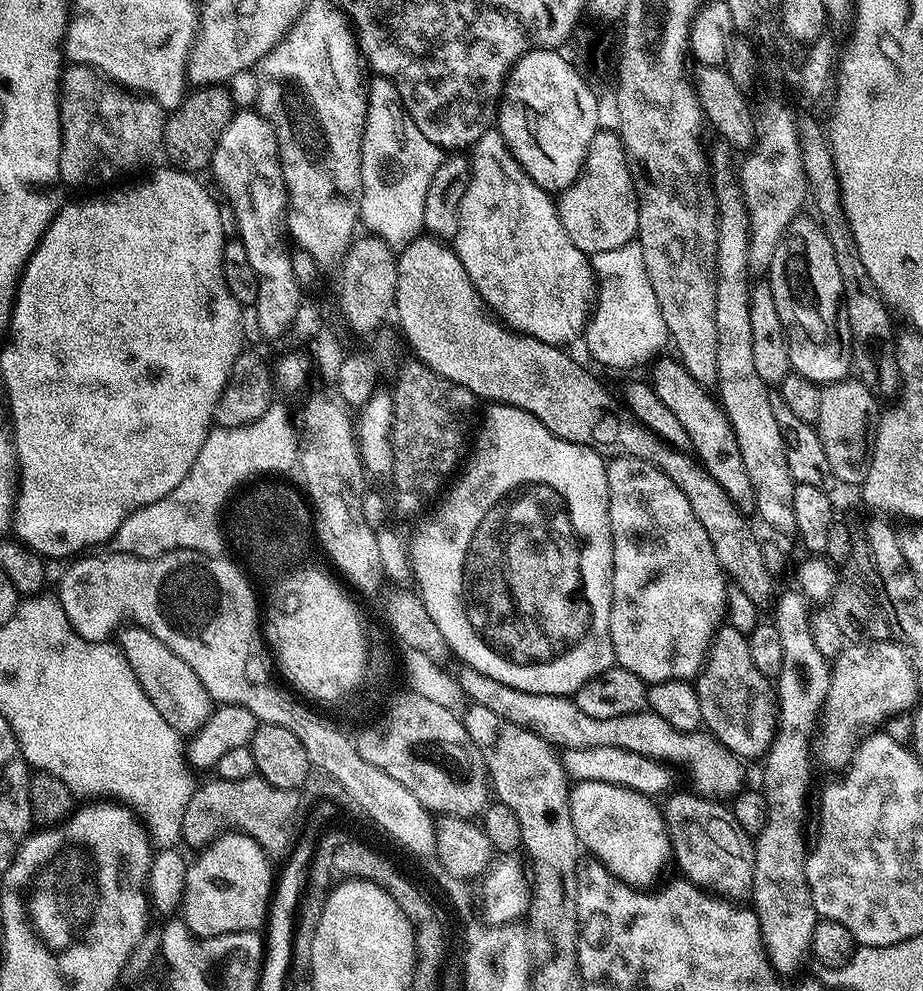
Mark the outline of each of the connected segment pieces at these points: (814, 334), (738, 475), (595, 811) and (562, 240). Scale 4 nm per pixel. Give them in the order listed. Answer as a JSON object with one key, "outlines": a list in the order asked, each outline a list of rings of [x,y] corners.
{"outlines":[[[[797,218],[778,242],[778,250],[774,250],[774,262],[770,262],[766,273],[766,283],[774,294],[774,306],[778,306],[778,318],[782,318],[782,326],[786,330],[792,372],[797,376],[805,376],[815,384],[833,384],[845,379],[852,372],[851,334],[847,318],[842,307],[843,284],[838,272],[834,250],[823,227],[815,220]]],[[[664,358],[657,359],[651,365],[651,368],[653,367],[652,378],[650,378],[651,388],[662,400],[663,405],[678,418],[679,422],[682,422],[683,429],[686,430],[693,443],[695,457],[709,475],[716,479],[718,486],[722,486],[722,490],[726,490],[732,503],[741,513],[755,513],[754,486],[750,486],[750,478],[746,475],[746,466],[742,463],[742,454],[738,451],[738,438],[734,438],[734,430],[723,409],[713,397],[712,400],[708,397],[711,395],[707,389],[701,387],[698,382],[694,382],[694,378],[690,378],[690,374],[684,369],[679,359],[662,359]]],[[[578,780],[571,785],[568,801],[570,802],[570,818],[574,822],[574,834],[580,840],[581,849],[588,848],[593,857],[605,864],[608,870],[633,886],[650,886],[660,876],[660,871],[672,860],[672,843],[664,825],[664,814],[656,808],[649,797],[635,792],[633,788],[623,788],[617,784],[606,782],[590,782]]],[[[498,130],[482,134],[470,149],[472,180],[462,194],[458,234],[454,241],[456,257],[466,266],[474,290],[489,309],[509,328],[533,336],[547,344],[568,346],[583,333],[594,300],[594,273],[589,253],[578,250],[566,234],[556,209],[556,200],[539,188],[522,170]]]]}

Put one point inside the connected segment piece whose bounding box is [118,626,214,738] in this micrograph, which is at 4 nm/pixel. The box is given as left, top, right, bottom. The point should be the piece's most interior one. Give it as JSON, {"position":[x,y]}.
{"position":[177,693]}

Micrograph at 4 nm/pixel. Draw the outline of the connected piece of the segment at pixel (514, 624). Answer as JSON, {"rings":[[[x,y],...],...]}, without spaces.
{"rings":[[[489,403],[487,408],[488,413],[484,416],[480,437],[477,440],[475,437],[470,459],[463,465],[464,473],[462,468],[454,483],[435,505],[436,516],[430,517],[413,534],[412,542],[410,538],[412,574],[417,584],[415,587],[418,589],[420,600],[426,606],[426,614],[430,614],[430,618],[434,618],[434,622],[438,625],[438,630],[442,630],[442,638],[446,638],[451,655],[457,656],[457,661],[474,666],[474,670],[482,674],[490,674],[490,678],[496,679],[497,682],[514,686],[518,690],[526,690],[530,694],[572,696],[583,684],[590,682],[590,678],[602,674],[614,664],[610,638],[612,531],[608,517],[606,460],[586,446],[578,446],[574,442],[558,438],[550,430],[546,430],[546,426],[542,426],[542,422],[534,418],[534,414],[526,410],[518,410],[509,404],[493,403]]]}

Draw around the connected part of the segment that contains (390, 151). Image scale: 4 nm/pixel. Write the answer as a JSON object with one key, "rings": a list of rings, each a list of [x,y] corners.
{"rings":[[[369,79],[366,91],[368,113],[360,143],[360,219],[371,235],[381,236],[399,250],[424,232],[426,190],[430,190],[430,178],[434,178],[446,152],[414,126],[392,81]]]}

